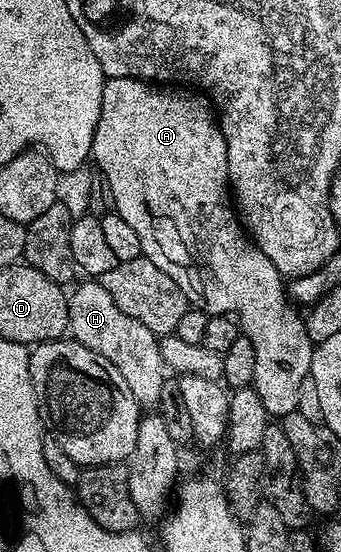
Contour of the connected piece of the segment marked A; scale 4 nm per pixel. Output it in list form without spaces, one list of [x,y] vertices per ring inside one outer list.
[[[106,78],[103,85],[103,101],[101,102],[99,121],[93,134],[91,159],[94,164],[97,162],[96,170],[106,179],[116,214],[121,215],[123,221],[127,221],[127,225],[131,225],[131,229],[135,229],[141,242],[142,256],[150,259],[155,265],[159,265],[159,269],[163,269],[163,273],[167,273],[167,277],[171,277],[171,281],[175,281],[175,285],[179,285],[179,289],[183,289],[183,293],[189,298],[189,302],[194,308],[204,311],[209,317],[214,315],[232,317],[240,334],[249,339],[251,345],[255,345],[255,377],[251,386],[259,393],[259,401],[263,401],[263,409],[267,409],[267,413],[271,417],[284,417],[296,411],[300,386],[303,385],[304,379],[309,377],[311,357],[315,345],[305,328],[305,319],[302,316],[297,316],[298,308],[291,302],[286,280],[279,273],[279,269],[275,269],[275,265],[271,265],[271,257],[267,257],[267,253],[260,251],[256,243],[249,238],[238,212],[231,202],[227,141],[221,132],[221,125],[212,102],[204,94],[193,89],[174,89],[172,86],[158,85],[144,79]]]

